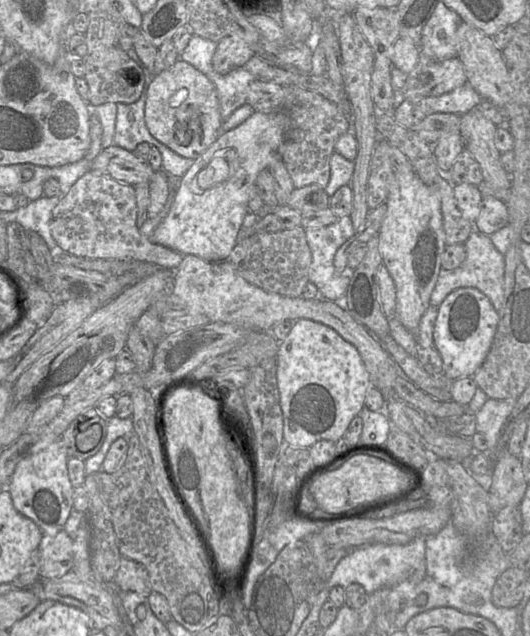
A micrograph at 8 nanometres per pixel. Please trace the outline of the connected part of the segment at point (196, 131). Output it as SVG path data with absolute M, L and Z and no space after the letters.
M181 59L156 74L147 89L145 123L149 132L184 158L195 160L199 157L216 140L222 122L214 84Z

